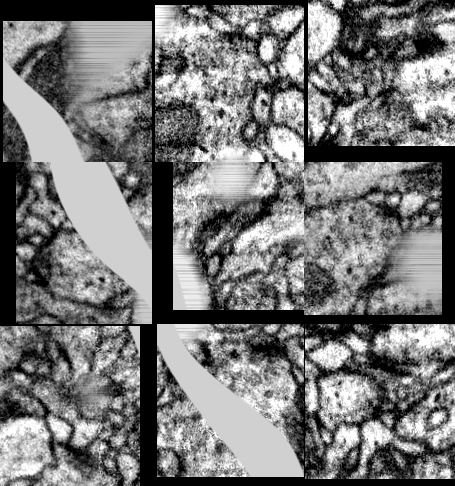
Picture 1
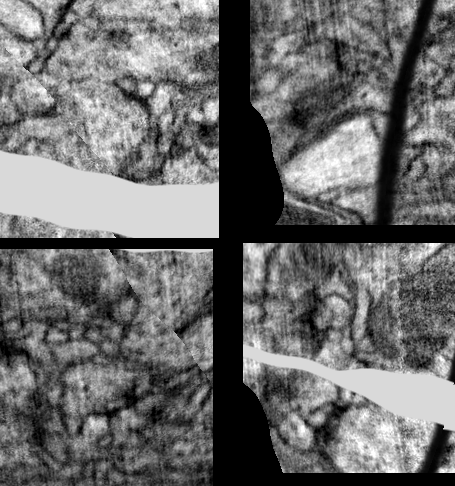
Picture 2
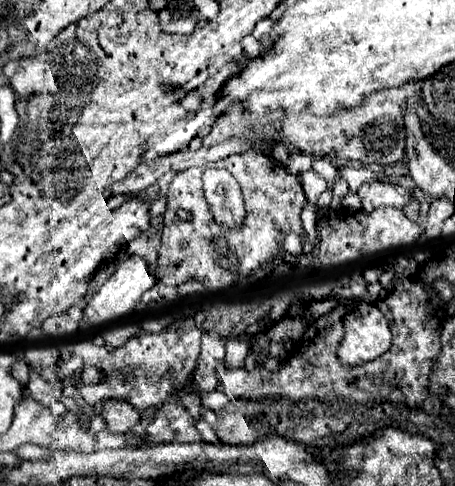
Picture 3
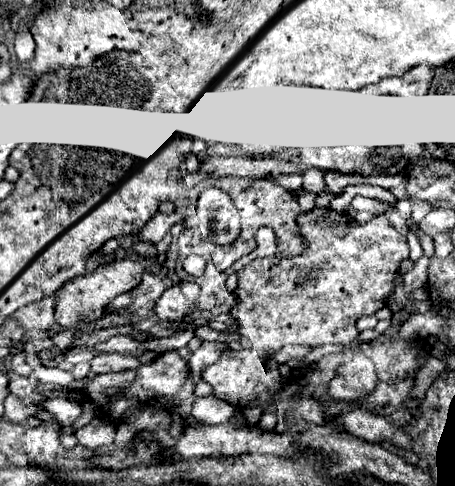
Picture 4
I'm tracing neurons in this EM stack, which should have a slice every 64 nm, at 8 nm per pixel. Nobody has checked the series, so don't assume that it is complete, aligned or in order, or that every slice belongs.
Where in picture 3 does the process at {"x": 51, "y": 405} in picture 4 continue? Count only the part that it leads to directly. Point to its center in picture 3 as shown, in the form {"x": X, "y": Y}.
{"x": 149, "y": 372}

